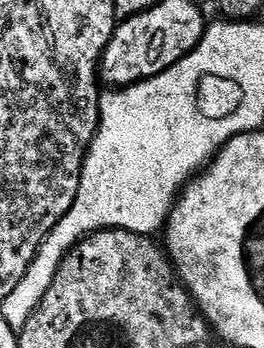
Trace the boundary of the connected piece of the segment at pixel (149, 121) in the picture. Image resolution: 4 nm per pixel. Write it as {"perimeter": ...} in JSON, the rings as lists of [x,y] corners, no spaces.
{"perimeter":[[[237,20],[222,21],[215,22],[212,26],[210,23],[206,27],[198,46],[191,51],[191,60],[183,58],[175,65],[164,68],[157,76],[146,78],[143,82],[135,83],[134,86],[112,89],[107,92],[111,94],[104,93],[100,97],[99,128],[91,142],[91,149],[87,151],[87,159],[83,162],[83,175],[79,181],[77,200],[73,200],[73,208],[65,212],[63,219],[51,229],[51,235],[43,242],[42,248],[35,253],[33,264],[25,272],[21,284],[17,284],[16,293],[31,298],[32,303],[39,303],[45,292],[49,292],[49,284],[53,284],[55,273],[63,263],[64,254],[96,230],[128,230],[148,236],[154,235],[154,230],[161,228],[163,230],[168,225],[173,207],[184,187],[214,159],[229,139],[239,135],[237,132],[231,132],[231,126],[223,126],[223,132],[215,130],[215,126],[207,126],[207,134],[199,134],[199,138],[177,134],[189,128],[187,120],[191,118],[185,114],[185,110],[191,108],[189,70],[195,70],[195,66],[199,66],[197,60],[201,58],[209,60],[211,54],[215,54],[213,46],[229,46],[223,44],[225,40],[231,40],[231,48],[235,48],[237,42],[235,36],[227,36],[227,34],[231,34],[231,30],[233,32],[237,30]]]}

